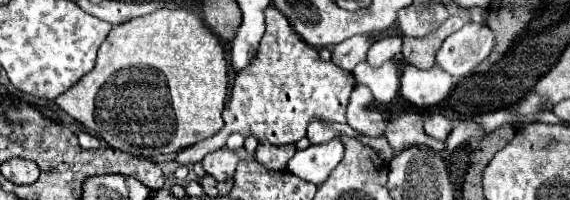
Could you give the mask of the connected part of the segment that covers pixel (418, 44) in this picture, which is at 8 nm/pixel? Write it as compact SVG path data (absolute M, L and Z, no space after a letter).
M448 17L446 23L442 23L442 27L430 35L426 35L424 39L416 39L416 37L404 37L404 47L402 47L402 59L408 65L414 65L418 69L430 69L434 65L436 53L442 47L444 39L452 33L456 33L460 27L464 25L464 21L460 17Z

